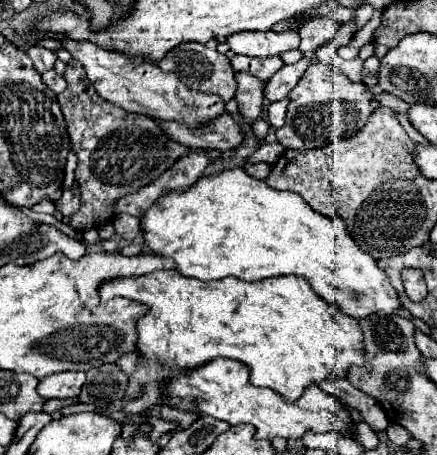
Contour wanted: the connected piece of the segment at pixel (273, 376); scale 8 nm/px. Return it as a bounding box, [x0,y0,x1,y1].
[100,271,368,423]

